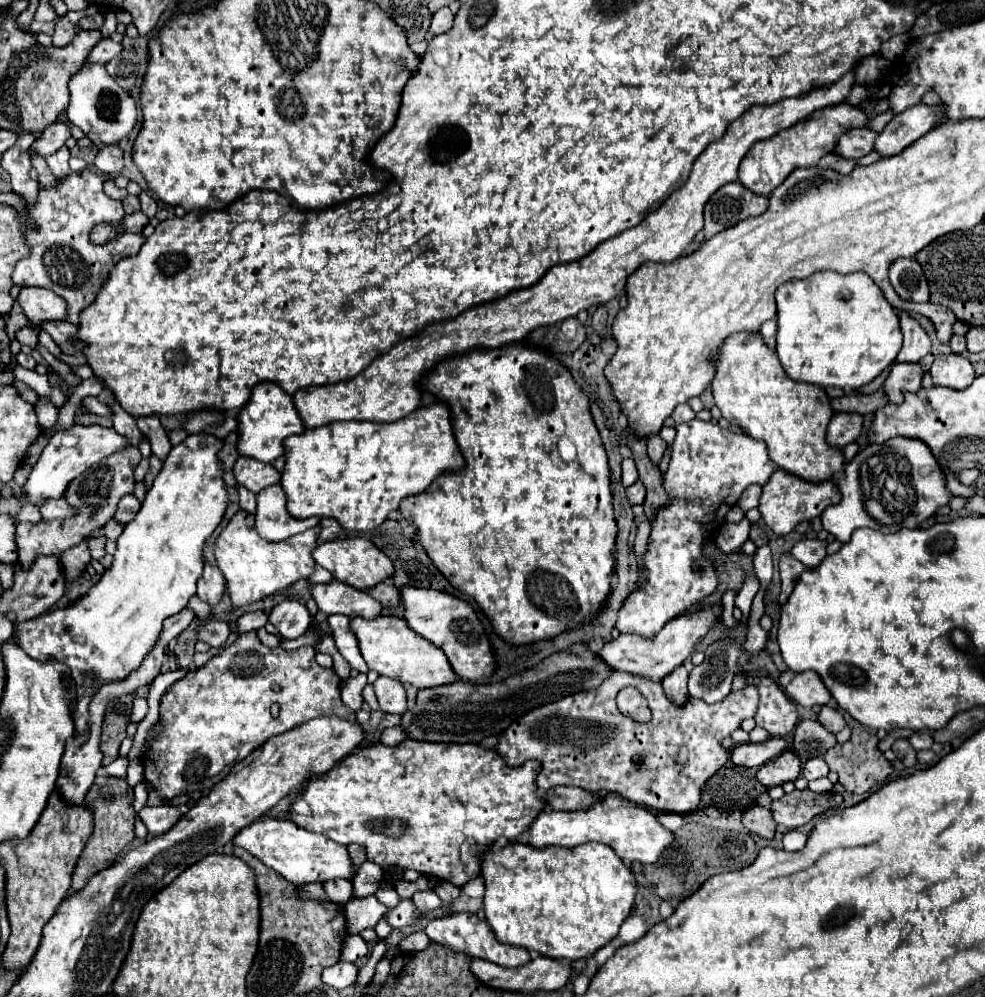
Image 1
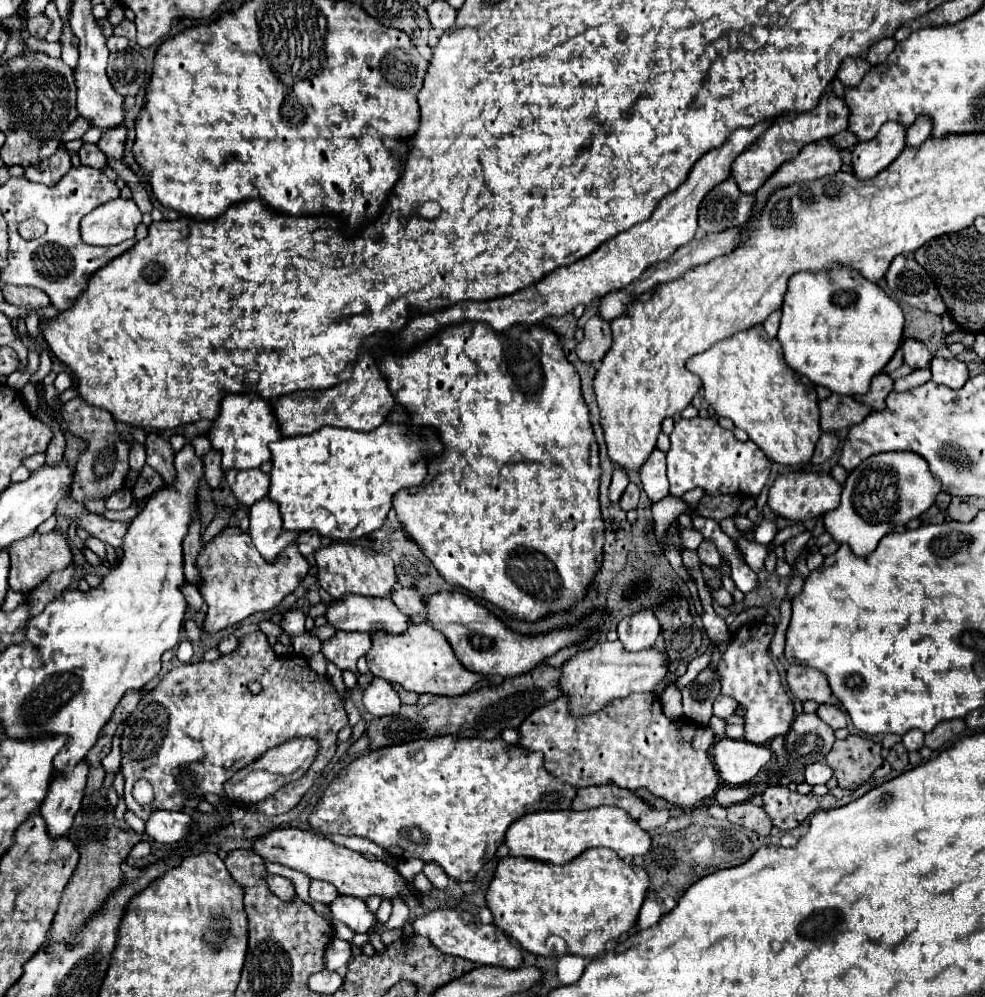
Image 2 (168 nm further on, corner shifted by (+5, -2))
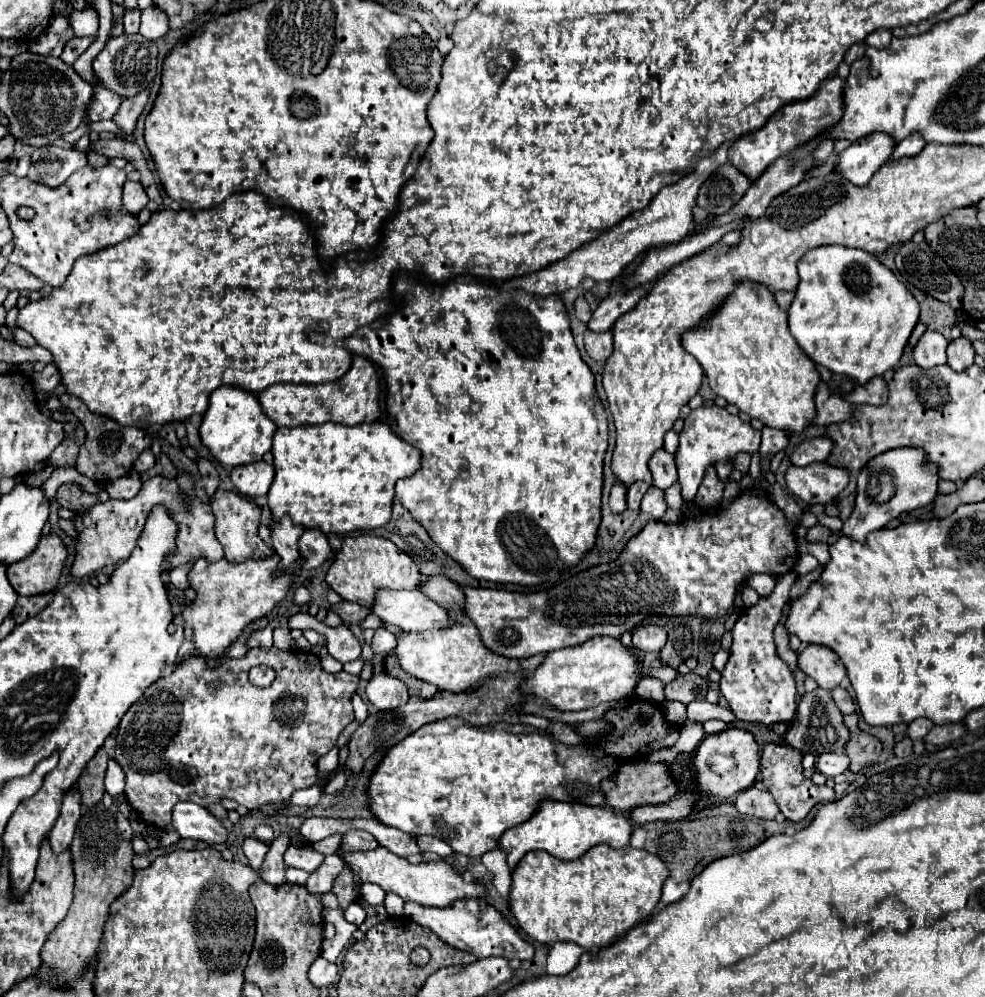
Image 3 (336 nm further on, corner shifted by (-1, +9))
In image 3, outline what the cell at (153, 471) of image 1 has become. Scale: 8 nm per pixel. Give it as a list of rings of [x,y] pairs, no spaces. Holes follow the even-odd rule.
[[[161,454],[161,456],[157,458],[155,466],[153,466],[151,470],[147,470],[147,472],[141,474],[141,480],[145,482],[145,480],[149,480],[149,478],[155,476],[155,474],[163,474],[163,476],[167,476],[167,478],[175,478],[175,476],[177,476],[177,470],[175,470],[173,462],[167,458],[167,454]]]

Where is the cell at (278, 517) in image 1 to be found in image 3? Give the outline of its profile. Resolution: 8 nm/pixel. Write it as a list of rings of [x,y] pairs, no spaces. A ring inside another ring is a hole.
[[[281,518],[281,520],[273,520],[271,526],[271,542],[273,542],[273,550],[281,556],[279,562],[279,570],[287,570],[297,558],[299,558],[299,546],[297,540],[303,534],[303,526],[295,526],[291,522],[291,518]]]

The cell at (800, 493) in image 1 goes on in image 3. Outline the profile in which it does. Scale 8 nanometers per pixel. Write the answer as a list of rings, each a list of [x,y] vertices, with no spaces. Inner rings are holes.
[[[815,462],[809,466],[791,466],[785,474],[785,482],[787,488],[807,506],[811,506],[811,502],[827,504],[849,484],[849,474],[827,462]]]

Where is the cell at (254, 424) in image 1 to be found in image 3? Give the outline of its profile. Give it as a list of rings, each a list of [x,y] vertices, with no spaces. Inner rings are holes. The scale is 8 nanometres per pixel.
[[[221,386],[209,398],[209,408],[201,422],[201,440],[213,452],[213,456],[225,466],[235,468],[251,462],[259,462],[265,452],[271,450],[273,432],[277,430],[271,424],[269,416],[263,412],[257,396],[237,386]]]

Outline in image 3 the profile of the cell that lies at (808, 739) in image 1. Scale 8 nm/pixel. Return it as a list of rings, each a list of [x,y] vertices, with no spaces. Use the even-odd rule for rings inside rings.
[[[821,688],[813,694],[805,694],[797,706],[795,720],[791,720],[789,724],[789,730],[785,734],[785,744],[799,750],[801,754],[819,756],[823,752],[843,752],[847,740],[849,740],[849,730],[843,724],[843,716],[839,708],[835,708],[831,694]]]

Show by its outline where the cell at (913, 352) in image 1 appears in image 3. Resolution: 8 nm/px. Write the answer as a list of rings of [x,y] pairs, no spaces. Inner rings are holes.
[[[927,330],[917,346],[913,348],[913,358],[915,358],[915,364],[921,366],[921,368],[933,368],[937,364],[945,364],[947,358],[945,358],[945,348],[947,348],[947,340],[943,334],[939,332],[931,332]]]

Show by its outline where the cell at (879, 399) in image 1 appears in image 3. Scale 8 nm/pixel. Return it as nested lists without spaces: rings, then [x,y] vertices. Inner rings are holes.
[[[821,382],[815,394],[815,406],[817,406],[817,418],[813,424],[835,424],[835,422],[845,422],[851,420],[853,416],[853,406],[843,400],[841,396],[835,396],[829,392],[827,384]]]

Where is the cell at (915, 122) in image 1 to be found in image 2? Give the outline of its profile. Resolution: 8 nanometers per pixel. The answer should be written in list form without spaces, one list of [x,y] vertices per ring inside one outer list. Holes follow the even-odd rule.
[[[885,123],[873,141],[863,141],[853,147],[853,173],[857,179],[873,179],[887,169],[905,149],[905,129],[899,123]]]

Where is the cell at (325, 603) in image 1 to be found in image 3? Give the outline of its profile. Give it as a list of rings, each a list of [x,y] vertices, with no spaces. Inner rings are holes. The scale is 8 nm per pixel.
[[[379,590],[375,592],[375,602],[369,612],[407,632],[449,626],[445,608],[427,600],[419,590]]]

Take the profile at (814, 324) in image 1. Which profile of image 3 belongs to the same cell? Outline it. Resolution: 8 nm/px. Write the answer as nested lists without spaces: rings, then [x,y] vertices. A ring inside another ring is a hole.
[[[839,244],[813,248],[799,260],[797,268],[801,280],[789,308],[789,330],[801,350],[815,364],[821,364],[835,374],[851,376],[859,384],[867,384],[873,376],[891,370],[899,362],[919,318],[919,304],[905,284],[899,282],[875,256]]]

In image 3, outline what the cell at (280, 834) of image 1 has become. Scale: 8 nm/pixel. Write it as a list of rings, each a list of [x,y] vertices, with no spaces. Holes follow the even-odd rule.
[[[379,846],[375,850],[369,852],[345,852],[345,850],[337,850],[337,854],[341,856],[341,860],[345,862],[345,866],[357,874],[361,878],[361,882],[373,882],[377,886],[381,886],[385,892],[395,892],[397,896],[401,896],[405,902],[417,902],[421,906],[437,906],[437,908],[445,908],[451,902],[465,898],[465,896],[473,896],[473,898],[481,898],[485,894],[485,888],[481,884],[475,882],[465,882],[447,862],[439,860],[439,862],[421,862],[421,864],[411,864],[407,858],[401,858],[393,852],[389,852],[387,848]]]

